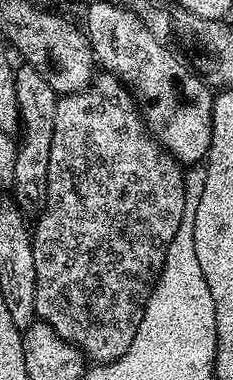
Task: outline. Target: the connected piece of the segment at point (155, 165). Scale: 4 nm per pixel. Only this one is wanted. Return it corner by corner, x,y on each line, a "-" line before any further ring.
101,74
82,92
71,92
62,95
55,106
55,130
51,139
50,162
47,164
47,192
44,207
35,220
33,234
33,253
35,254
35,310
36,319
49,324
59,336
71,342
79,351
85,353
90,361
98,364
109,364
127,354
127,346
131,346
131,338
135,338
135,330
139,330
139,322
143,318
145,303
153,287
157,285
159,274
163,270
163,262
167,258
167,250
179,224
183,219
184,180
186,169
178,164
176,158
165,151
165,147
149,133
141,109
137,106
137,98
126,88
118,76

